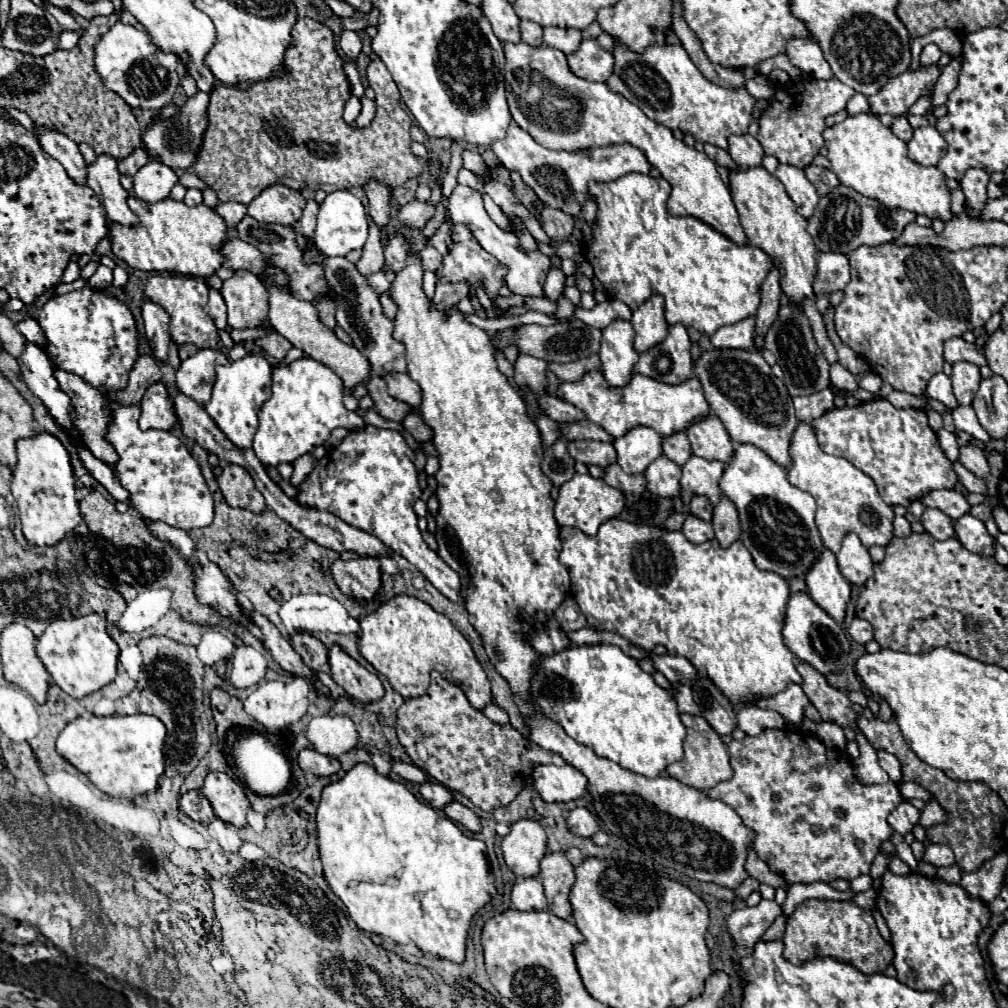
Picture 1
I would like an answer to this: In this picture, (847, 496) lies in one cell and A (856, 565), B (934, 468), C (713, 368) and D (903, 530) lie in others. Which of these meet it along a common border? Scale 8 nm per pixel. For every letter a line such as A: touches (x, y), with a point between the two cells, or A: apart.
A: touches (857, 537)
B: touches (851, 463)
C: touches (789, 445)
D: touches (892, 526)

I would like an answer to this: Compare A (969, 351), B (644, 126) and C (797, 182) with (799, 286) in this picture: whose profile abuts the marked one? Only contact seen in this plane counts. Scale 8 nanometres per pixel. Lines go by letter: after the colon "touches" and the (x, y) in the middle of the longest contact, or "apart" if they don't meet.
A: apart
B: touches (737, 213)
C: touches (789, 196)

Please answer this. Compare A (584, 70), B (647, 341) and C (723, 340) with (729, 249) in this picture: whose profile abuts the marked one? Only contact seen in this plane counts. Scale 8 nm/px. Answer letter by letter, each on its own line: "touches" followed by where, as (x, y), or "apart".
A: apart
B: touches (664, 305)
C: touches (732, 323)

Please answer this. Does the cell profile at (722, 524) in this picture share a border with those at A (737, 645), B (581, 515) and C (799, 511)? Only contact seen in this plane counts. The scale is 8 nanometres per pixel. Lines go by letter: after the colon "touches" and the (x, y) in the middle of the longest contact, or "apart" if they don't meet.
A: touches (725, 547)
B: apart
C: touches (737, 512)

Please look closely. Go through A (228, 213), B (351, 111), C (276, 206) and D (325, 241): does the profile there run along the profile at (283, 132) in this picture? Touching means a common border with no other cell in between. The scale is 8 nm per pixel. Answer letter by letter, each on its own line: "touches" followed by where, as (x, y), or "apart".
A: touches (233, 200)
B: touches (342, 113)
C: touches (272, 185)
D: touches (340, 189)

